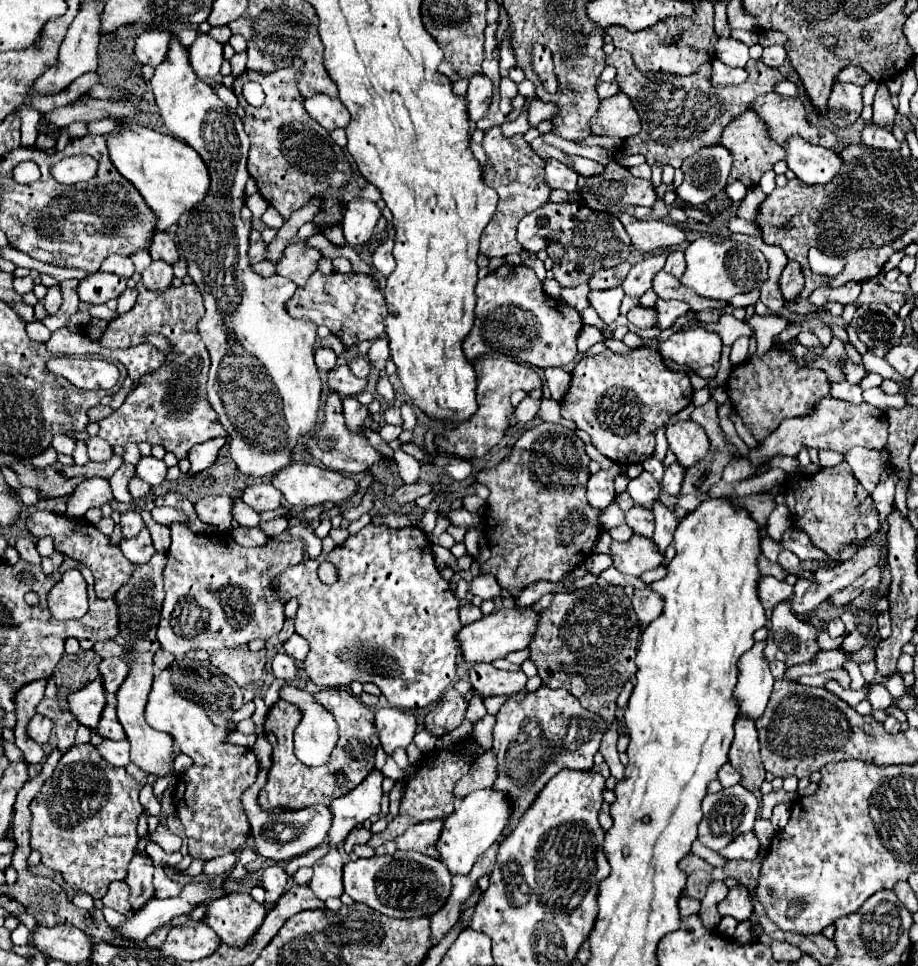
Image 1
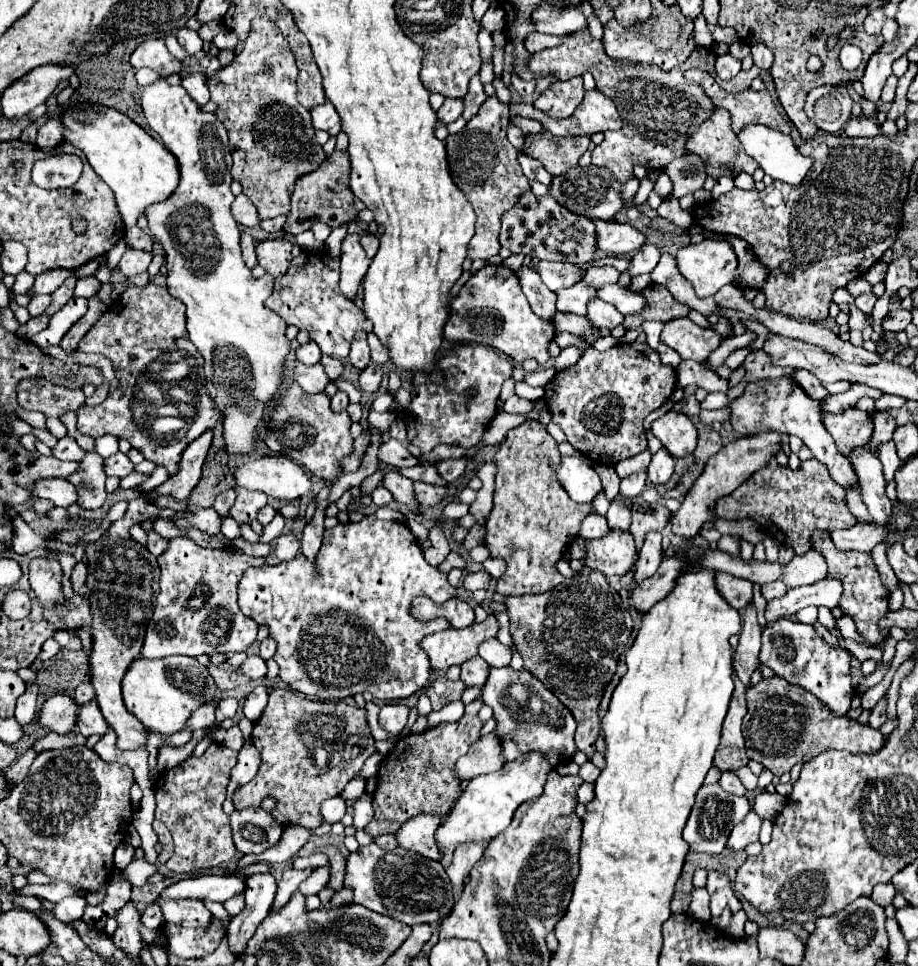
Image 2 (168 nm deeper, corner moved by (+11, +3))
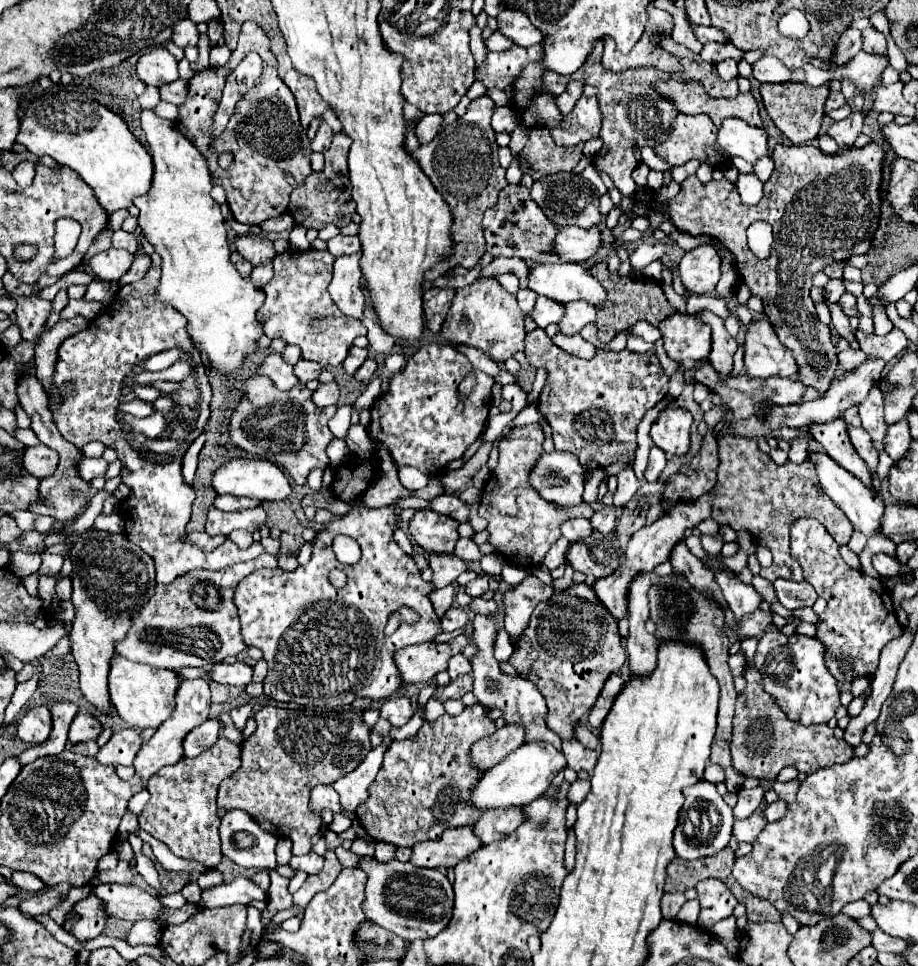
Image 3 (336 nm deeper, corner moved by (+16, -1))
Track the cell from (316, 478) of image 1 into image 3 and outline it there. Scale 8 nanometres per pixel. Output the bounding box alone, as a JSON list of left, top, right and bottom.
[212,458,292,502]

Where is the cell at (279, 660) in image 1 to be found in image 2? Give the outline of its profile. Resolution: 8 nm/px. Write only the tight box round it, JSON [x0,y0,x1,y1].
[239,656,267,680]

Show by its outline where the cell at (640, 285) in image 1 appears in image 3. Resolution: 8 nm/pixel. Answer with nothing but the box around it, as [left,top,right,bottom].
[630,244,666,270]

